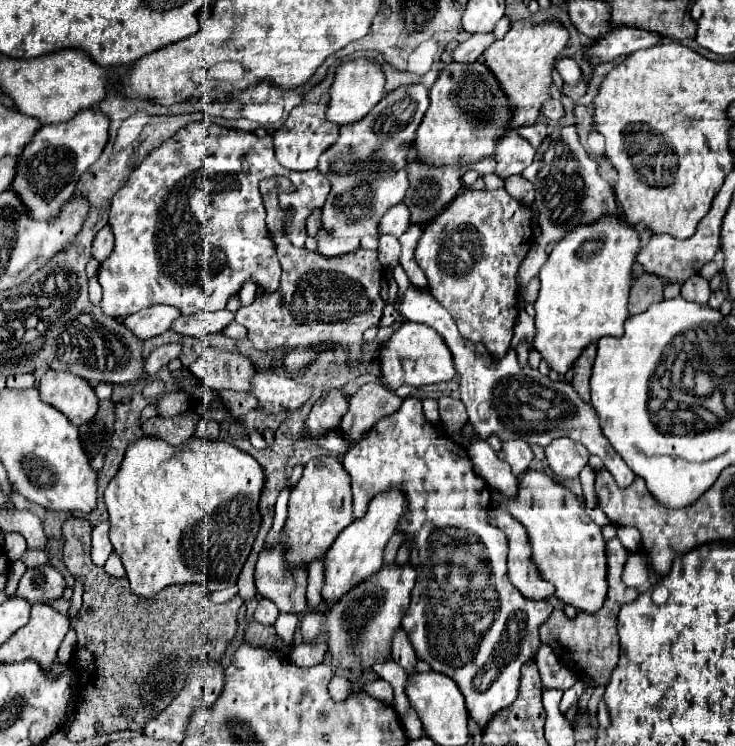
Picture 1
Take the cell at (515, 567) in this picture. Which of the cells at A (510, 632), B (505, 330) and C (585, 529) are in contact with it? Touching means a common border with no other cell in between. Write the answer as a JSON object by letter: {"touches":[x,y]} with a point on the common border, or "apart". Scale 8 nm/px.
{"A":{"touches":[507,558]},"B":"apart","C":{"touches":[530,545]}}

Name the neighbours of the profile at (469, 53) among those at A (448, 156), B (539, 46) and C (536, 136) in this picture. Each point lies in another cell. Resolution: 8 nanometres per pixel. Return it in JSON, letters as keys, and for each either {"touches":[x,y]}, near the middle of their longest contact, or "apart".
{"A":{"touches":[463,62]},"B":{"touches":[487,46]},"C":"apart"}

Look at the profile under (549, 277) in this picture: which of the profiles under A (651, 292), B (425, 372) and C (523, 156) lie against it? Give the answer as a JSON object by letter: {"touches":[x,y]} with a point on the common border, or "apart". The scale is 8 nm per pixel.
{"A":{"touches":[629,294]},"B":"apart","C":"apart"}

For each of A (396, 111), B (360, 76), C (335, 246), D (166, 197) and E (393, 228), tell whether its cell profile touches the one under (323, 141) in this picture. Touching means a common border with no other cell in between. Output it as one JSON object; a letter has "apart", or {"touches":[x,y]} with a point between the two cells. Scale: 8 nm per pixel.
{"A":{"touches":[329,146]},"B":{"touches":[329,120]},"C":"apart","D":{"touches":[284,165]},"E":"apart"}

